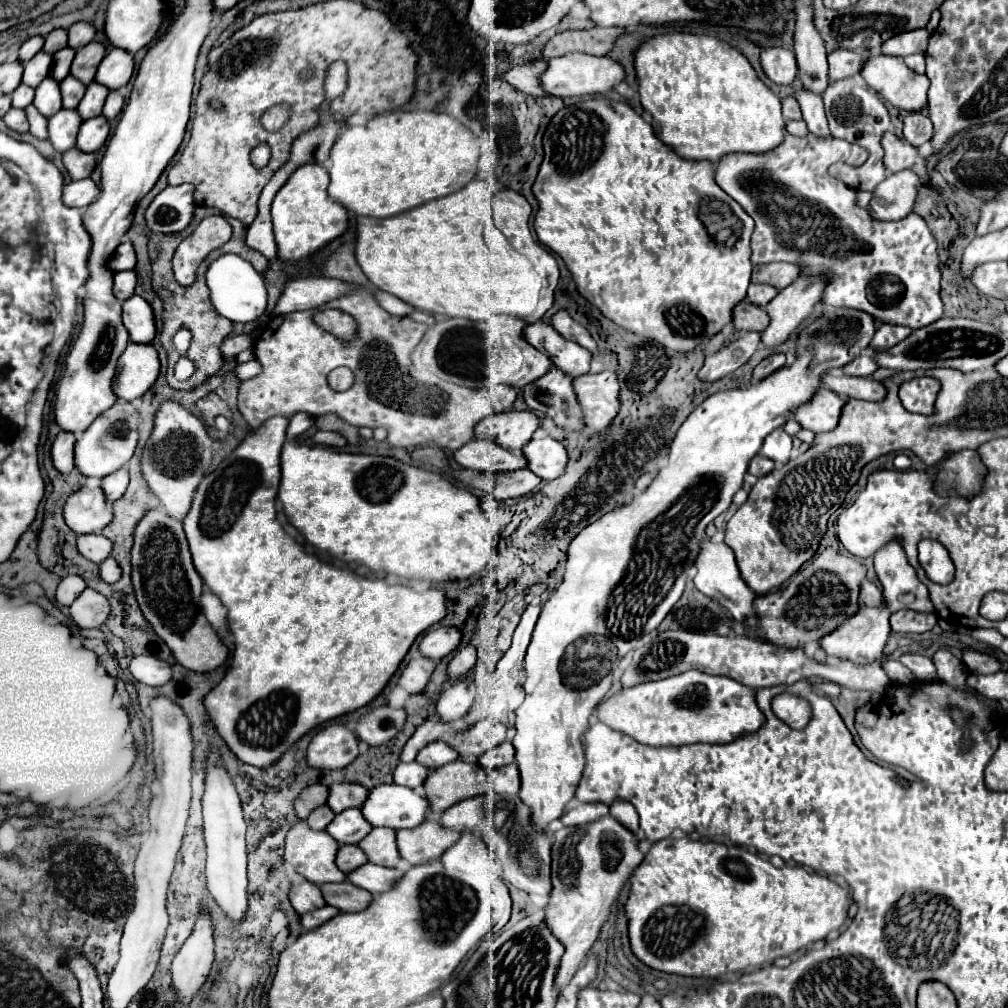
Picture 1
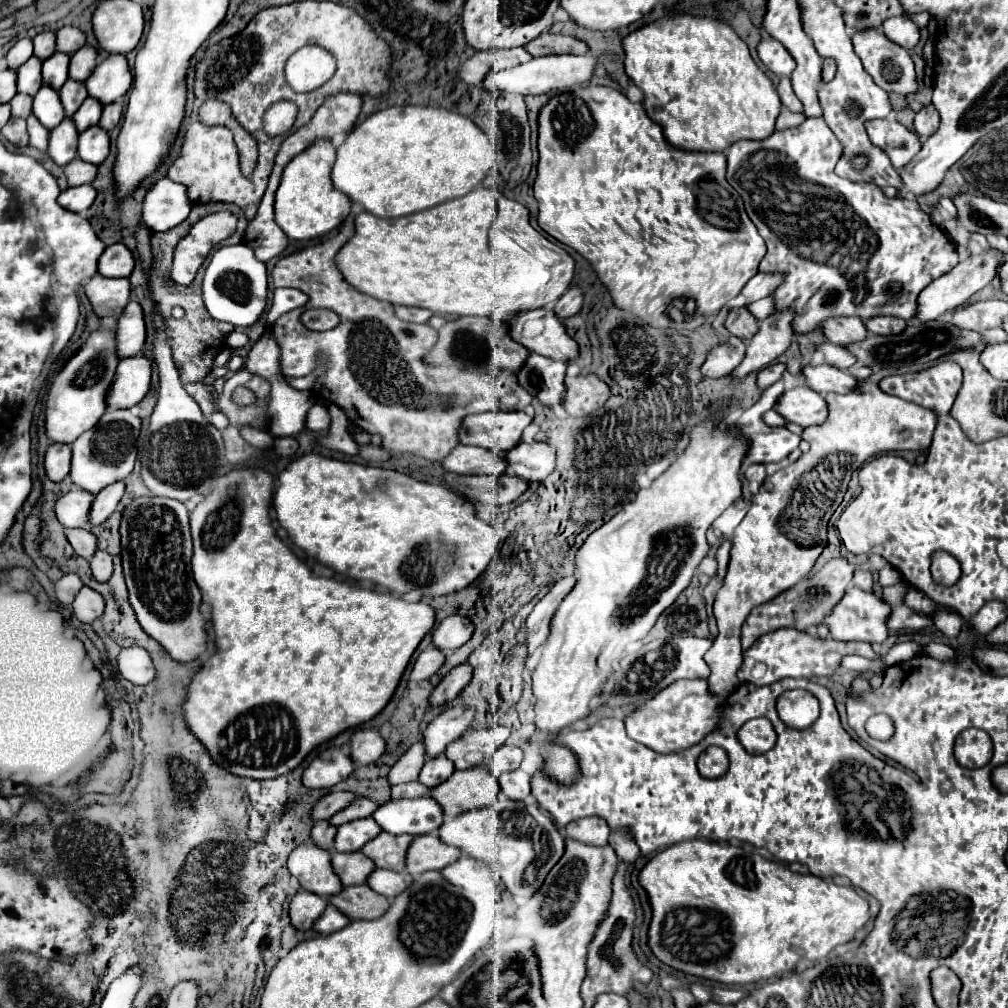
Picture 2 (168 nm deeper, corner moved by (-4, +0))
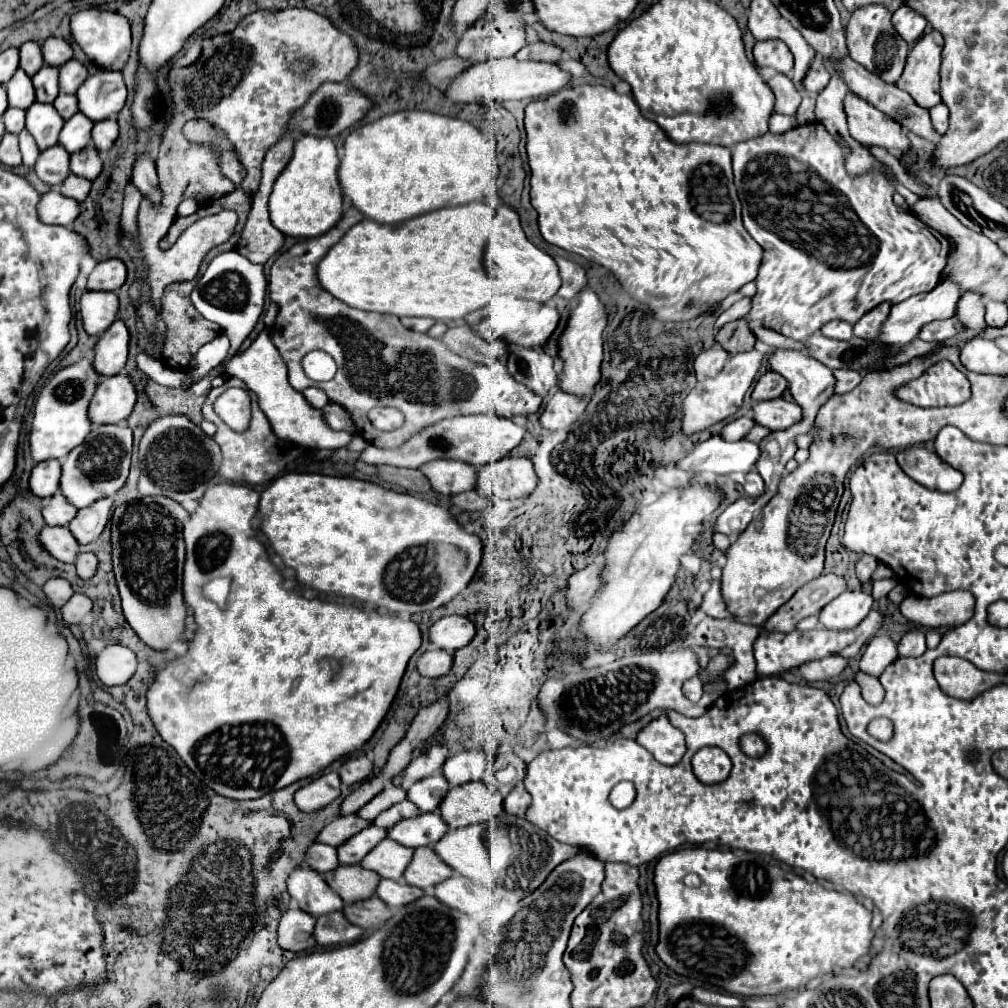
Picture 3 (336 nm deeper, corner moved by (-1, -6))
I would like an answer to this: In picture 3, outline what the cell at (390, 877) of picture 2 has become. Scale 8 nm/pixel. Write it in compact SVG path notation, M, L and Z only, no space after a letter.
M381 880L377 886L377 896L389 906L403 906L407 902L421 898L421 894L423 894L421 888L399 884L395 880Z

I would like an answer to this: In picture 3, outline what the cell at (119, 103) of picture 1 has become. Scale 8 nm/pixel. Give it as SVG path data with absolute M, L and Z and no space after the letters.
M117 120L97 122L95 128L93 128L93 144L95 144L95 148L105 154L113 146L113 142L117 140L117 132L119 132Z

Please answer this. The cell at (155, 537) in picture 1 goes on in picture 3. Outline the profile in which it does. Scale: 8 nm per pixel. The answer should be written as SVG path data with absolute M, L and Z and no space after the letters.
M139 498L127 504L121 504L113 512L111 542L113 542L113 572L117 578L119 594L123 600L123 614L135 634L155 650L167 650L175 640L183 640L187 604L183 600L183 564L185 564L185 542L183 542L183 524L187 522L189 512L173 502L171 498Z

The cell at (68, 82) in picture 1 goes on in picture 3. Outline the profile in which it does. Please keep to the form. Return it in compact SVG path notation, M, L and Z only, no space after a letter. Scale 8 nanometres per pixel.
M61 92L61 94L55 98L53 106L57 108L57 112L61 114L63 120L69 120L73 114L79 112L79 102L77 102L77 96L75 96L75 94L65 94L65 92Z

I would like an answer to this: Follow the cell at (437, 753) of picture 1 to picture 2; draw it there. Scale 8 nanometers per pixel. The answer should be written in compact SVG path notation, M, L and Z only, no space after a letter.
M438 756L434 760L428 760L424 764L424 768L420 770L420 784L424 784L428 790L432 790L434 786L442 784L444 780L448 780L454 772L454 764L446 758L446 756Z

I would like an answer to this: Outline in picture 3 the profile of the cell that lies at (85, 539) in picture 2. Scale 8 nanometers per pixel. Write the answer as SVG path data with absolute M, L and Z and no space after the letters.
M45 526L41 530L39 538L41 538L41 544L49 550L49 554L53 554L57 560L67 562L67 564L75 564L75 558L79 554L79 544L69 528Z

